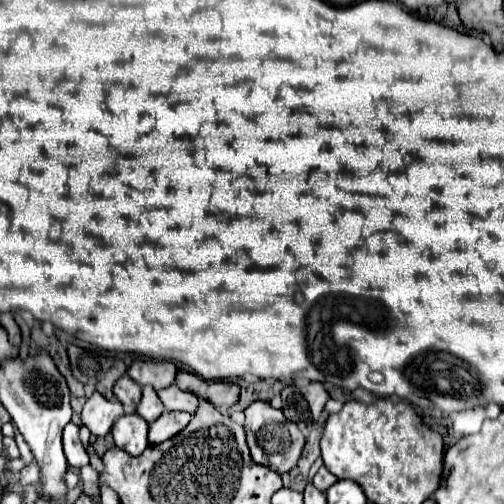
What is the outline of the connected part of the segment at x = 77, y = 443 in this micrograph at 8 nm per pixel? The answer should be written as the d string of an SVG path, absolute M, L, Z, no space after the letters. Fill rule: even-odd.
M69 422L64 427L62 434L63 450L66 459L71 467L77 467L77 469L81 469L83 465L89 463L89 455L79 438L79 431L79 426Z

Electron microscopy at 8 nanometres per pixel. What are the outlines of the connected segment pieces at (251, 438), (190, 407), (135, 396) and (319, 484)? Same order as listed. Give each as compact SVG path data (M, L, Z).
M255 401L245 409L245 431L247 431L247 443L251 449L251 457L255 459L255 463L263 463L265 467L271 467L277 473L289 473L299 457L301 451L305 447L305 437L303 433L297 429L295 423L287 421L283 411L273 409L269 403L265 401Z
M171 385L171 387L163 389L163 391L159 391L157 395L163 401L167 411L187 411L187 413L193 415L197 411L197 405L199 405L199 397L197 395L185 393L177 385Z
M123 375L119 383L115 383L113 391L115 391L115 397L121 401L121 405L125 407L125 413L135 413L141 401L141 387L133 379Z
M323 465L323 467L317 471L317 475L313 477L311 483L313 483L319 491L327 491L335 481L337 481L337 477L335 477L335 475L333 475L333 473Z

